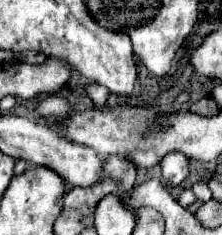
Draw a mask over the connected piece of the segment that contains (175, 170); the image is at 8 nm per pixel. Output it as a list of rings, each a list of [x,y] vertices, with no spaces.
[[[173,152],[161,160],[161,170],[163,170],[163,178],[169,180],[171,186],[179,186],[191,174],[191,164],[185,154]]]

